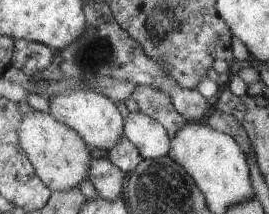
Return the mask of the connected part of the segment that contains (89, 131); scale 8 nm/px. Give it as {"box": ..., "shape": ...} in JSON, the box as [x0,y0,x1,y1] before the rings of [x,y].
{"box":[50,89,124,151],"shape":[[[76,89],[50,99],[50,115],[62,124],[69,125],[90,145],[90,148],[102,148],[110,151],[121,142],[124,136],[124,117],[118,110],[115,101],[103,94],[88,90]]]}

